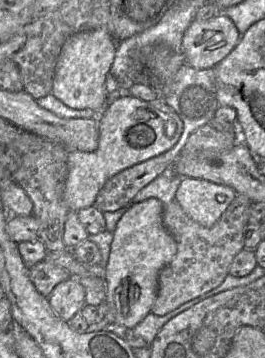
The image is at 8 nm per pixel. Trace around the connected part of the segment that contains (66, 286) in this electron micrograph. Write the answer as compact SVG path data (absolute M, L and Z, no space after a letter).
M70 276L68 279L61 281L47 297L54 312L65 321L69 321L76 313L81 313L83 306L86 305L85 289L75 277L82 276Z

